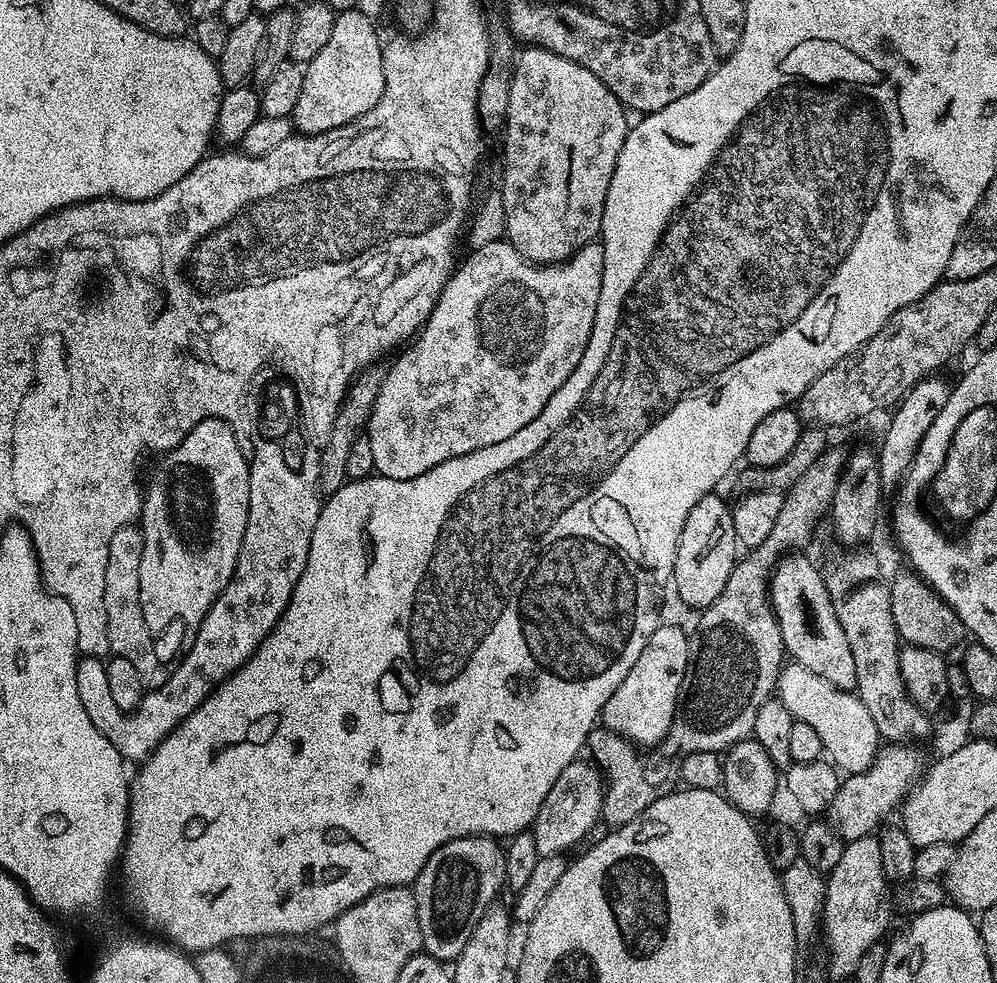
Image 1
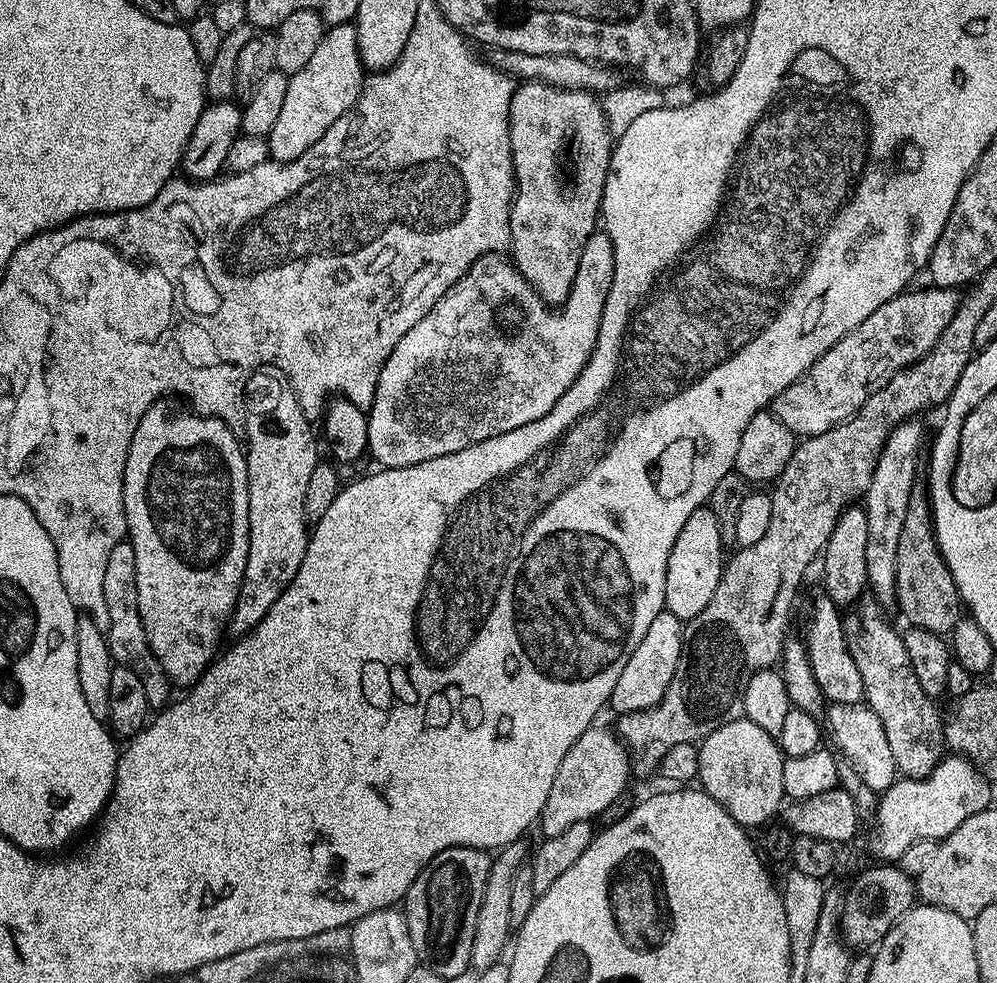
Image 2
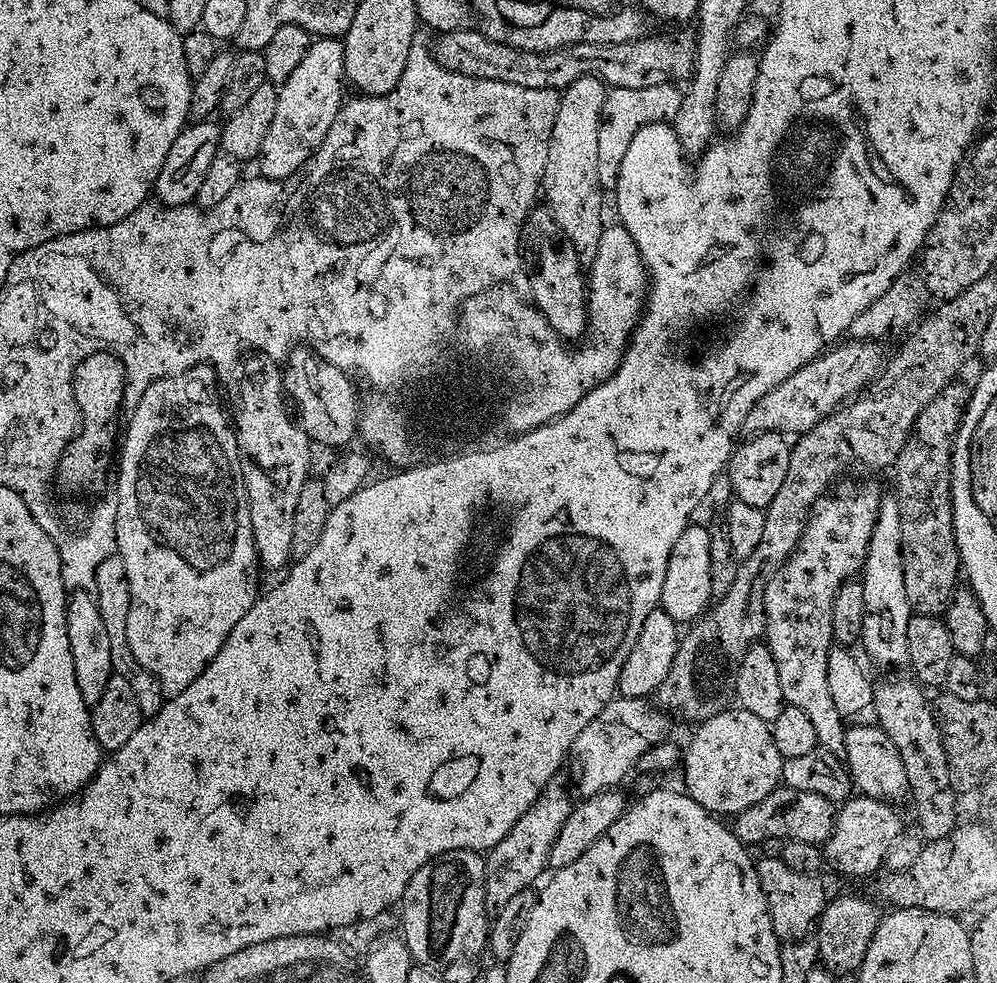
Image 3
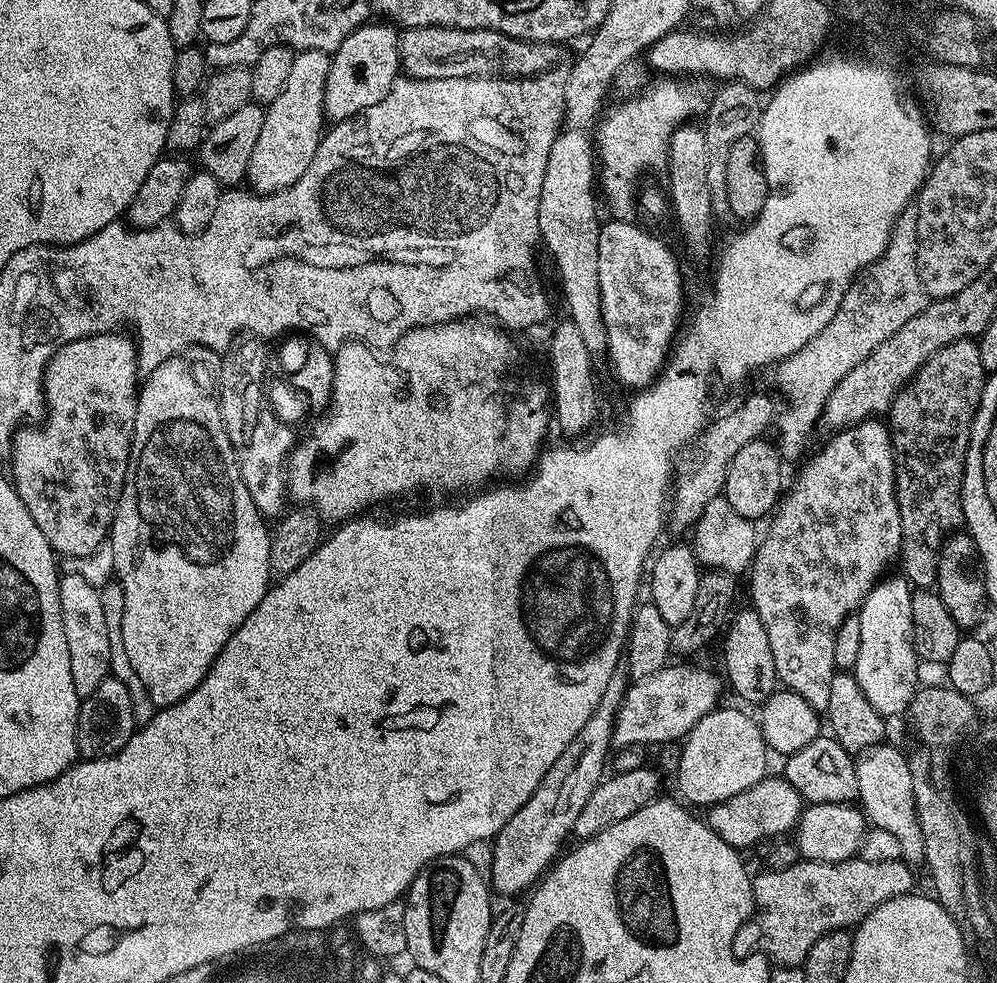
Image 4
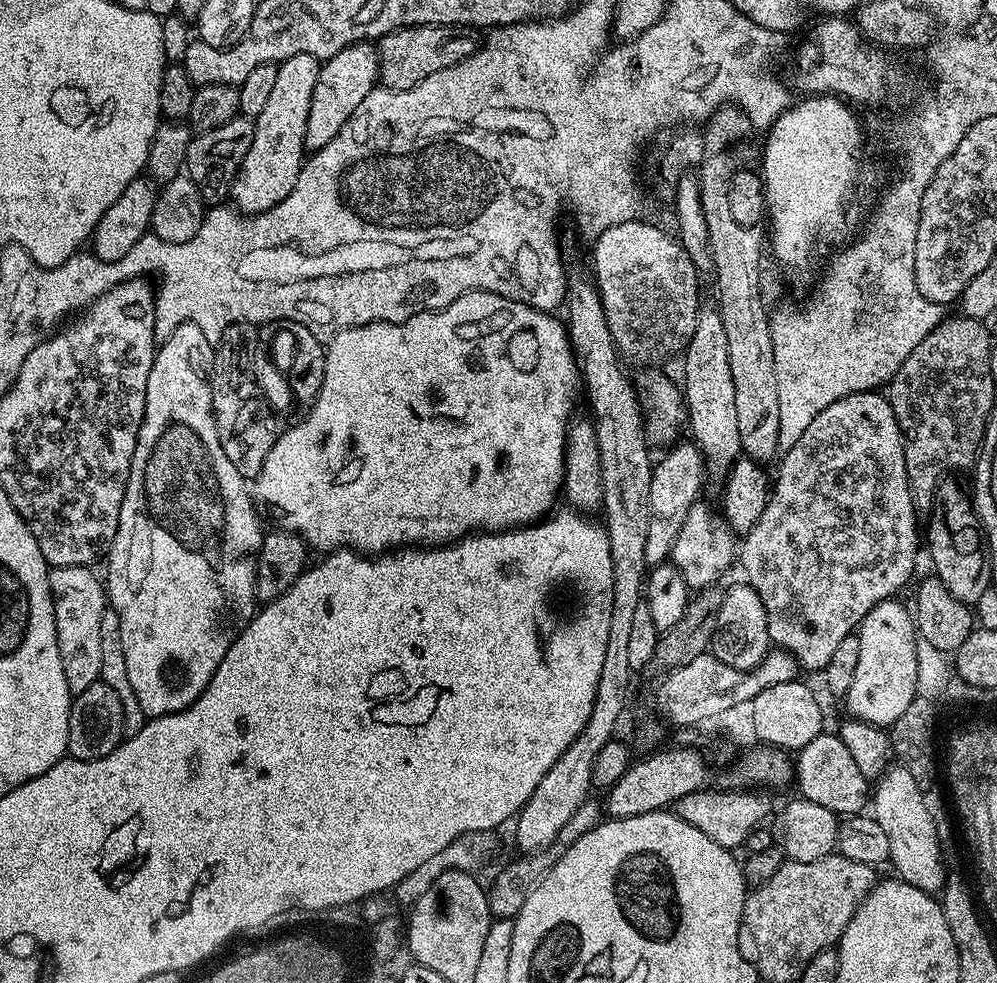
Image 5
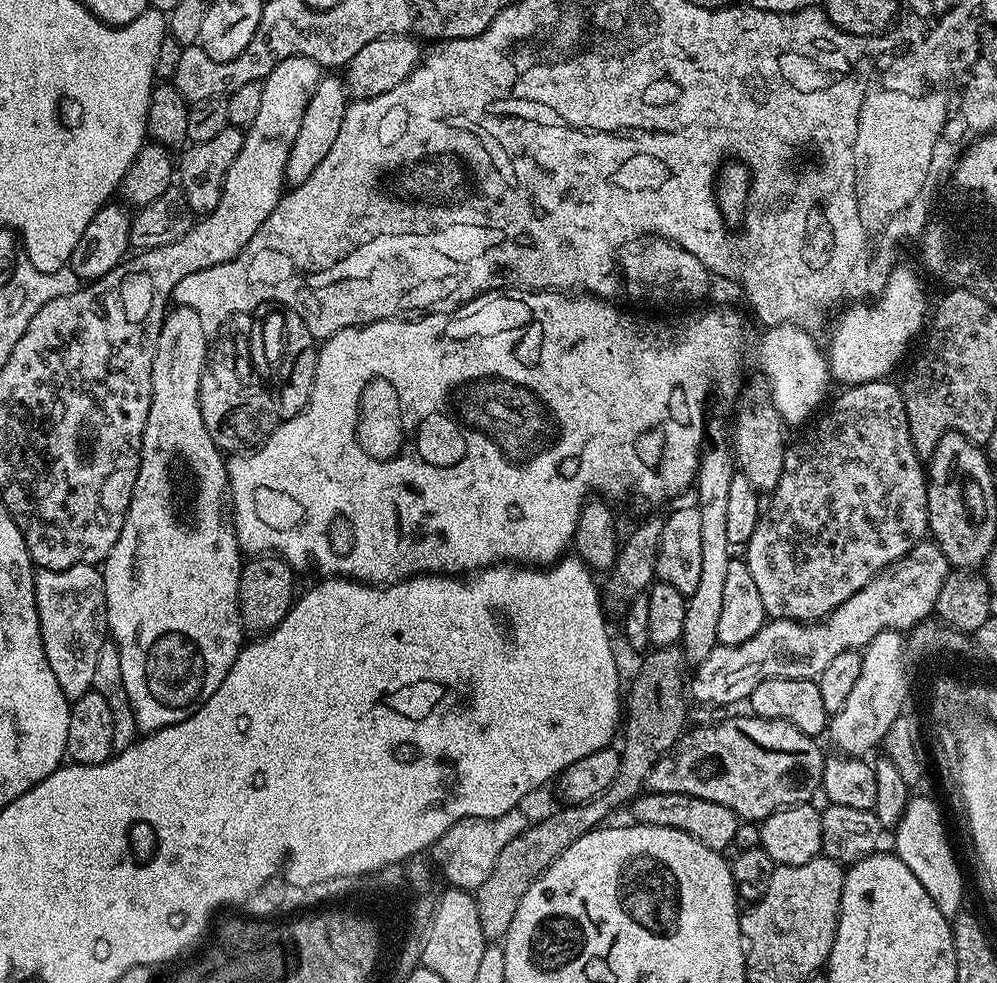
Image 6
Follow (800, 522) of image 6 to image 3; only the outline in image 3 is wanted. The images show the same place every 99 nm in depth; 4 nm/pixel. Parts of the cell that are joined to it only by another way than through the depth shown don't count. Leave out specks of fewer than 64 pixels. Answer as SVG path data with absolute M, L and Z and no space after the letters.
M872 480L852 484L849 488L839 488L821 496L812 505L795 550L764 587L764 636L778 666L778 682L782 685L785 705L806 714L806 719L814 726L819 747L843 758L846 754L846 725L830 698L830 685L826 682L826 658L829 649L834 646L830 614L834 610L834 594L838 594L842 585L853 579L864 567L870 534L874 534L874 522L878 518L882 491Z

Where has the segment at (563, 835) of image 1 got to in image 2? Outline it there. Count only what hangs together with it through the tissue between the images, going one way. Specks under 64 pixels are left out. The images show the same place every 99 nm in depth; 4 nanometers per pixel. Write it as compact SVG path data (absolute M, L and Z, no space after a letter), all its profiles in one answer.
M593 726L585 730L582 738L578 738L578 742L574 742L574 746L570 746L566 758L562 758L562 766L558 766L558 774L554 774L554 786L550 786L550 798L546 798L546 806L538 821L538 828L544 831L545 837L562 834L570 826L574 826L574 822L593 821L623 794L624 787L628 784L628 776L630 777L628 749L624 747L624 741L616 735L611 727L600 727Z

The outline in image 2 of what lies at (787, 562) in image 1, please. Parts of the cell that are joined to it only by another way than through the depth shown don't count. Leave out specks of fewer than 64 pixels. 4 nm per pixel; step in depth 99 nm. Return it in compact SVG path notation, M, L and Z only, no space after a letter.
M820 594L813 602L812 609L808 612L808 621L804 624L802 639L808 649L808 661L814 670L814 678L825 701L833 704L861 703L864 700L862 674L858 674L858 666L854 666L854 658L850 658L841 609L827 594Z

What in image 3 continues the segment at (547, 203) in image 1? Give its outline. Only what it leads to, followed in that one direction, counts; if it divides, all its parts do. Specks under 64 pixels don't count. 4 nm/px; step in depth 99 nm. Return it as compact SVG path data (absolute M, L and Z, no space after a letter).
M533 207L524 219L520 231L520 258L523 271L528 271L528 288L532 291L531 303L541 316L546 318L548 325L560 335L561 341L579 341L588 325L586 276L582 268L580 272L582 261L576 248L570 246L547 207Z

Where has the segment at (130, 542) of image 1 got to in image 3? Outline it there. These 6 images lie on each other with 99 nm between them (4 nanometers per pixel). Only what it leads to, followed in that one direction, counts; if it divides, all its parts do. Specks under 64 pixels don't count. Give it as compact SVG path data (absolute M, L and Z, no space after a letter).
M114 554L106 558L102 566L98 566L94 595L98 610L102 614L102 636L108 639L106 651L111 671L126 678L126 682L130 682L141 717L151 718L154 714L158 714L158 710L162 710L166 697L160 688L158 678L154 678L150 670L140 665L138 658L134 658L134 653L130 650L130 642L126 642L126 618L130 615L130 582L126 578L126 562L120 555Z

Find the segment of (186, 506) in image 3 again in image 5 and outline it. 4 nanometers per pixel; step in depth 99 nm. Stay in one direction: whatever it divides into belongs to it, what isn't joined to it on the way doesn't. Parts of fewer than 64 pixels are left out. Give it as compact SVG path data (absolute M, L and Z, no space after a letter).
M186 323L178 326L174 334L170 334L156 349L156 357L150 366L150 378L146 378L146 410L142 418L142 426L138 430L138 442L134 446L134 458L130 462L130 478L126 482L126 494L122 498L122 510L118 518L116 533L106 553L108 560L108 580L106 576L106 600L111 611L118 614L122 630L122 654L126 654L126 674L130 674L130 686L134 686L134 694L142 706L145 717L165 716L178 710L186 710L206 690L214 670L226 658L226 650L236 640L236 635L248 625L248 621L256 615L258 604L256 599L256 555L260 552L260 544L266 535L260 529L260 520L256 517L257 505L253 493L246 485L246 477L234 470L234 462L226 458L226 450L222 450L222 442L218 438L218 426L212 413L212 385L209 377L200 369L204 360L204 348L209 347L206 334L198 330L198 326Z

